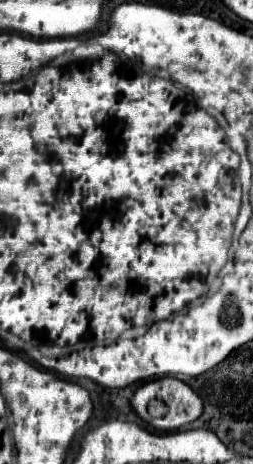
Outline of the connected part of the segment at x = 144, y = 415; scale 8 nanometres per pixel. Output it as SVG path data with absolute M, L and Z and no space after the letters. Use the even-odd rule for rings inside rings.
M163 377L163 379L153 379L149 383L143 383L135 391L131 403L133 403L133 409L137 411L137 415L143 421L147 421L149 425L153 425L153 427L157 427L161 431L175 431L175 429L179 429L179 427L183 427L183 425L199 419L201 413L203 413L203 401L201 401L201 397L187 383L183 383L183 381L175 379L175 377ZM159 403L165 407L163 413L161 413L161 417L157 417L157 409L151 409L151 407L157 407Z

